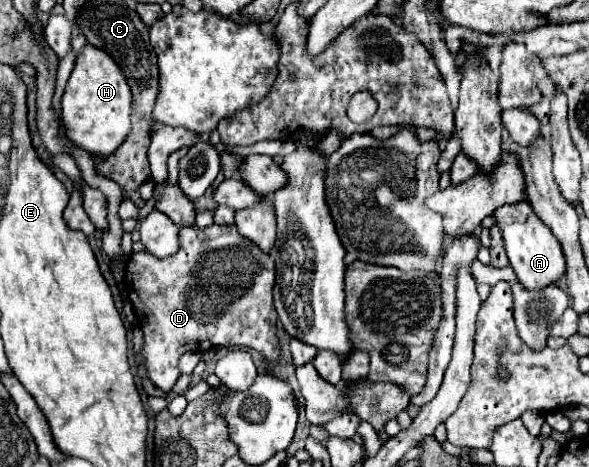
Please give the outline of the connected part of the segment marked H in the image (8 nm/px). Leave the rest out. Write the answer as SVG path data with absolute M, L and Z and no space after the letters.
M85 46L75 60L75 68L61 98L61 122L67 128L67 138L77 148L83 148L93 156L107 158L127 138L131 130L129 114L131 90L123 72L103 50Z

